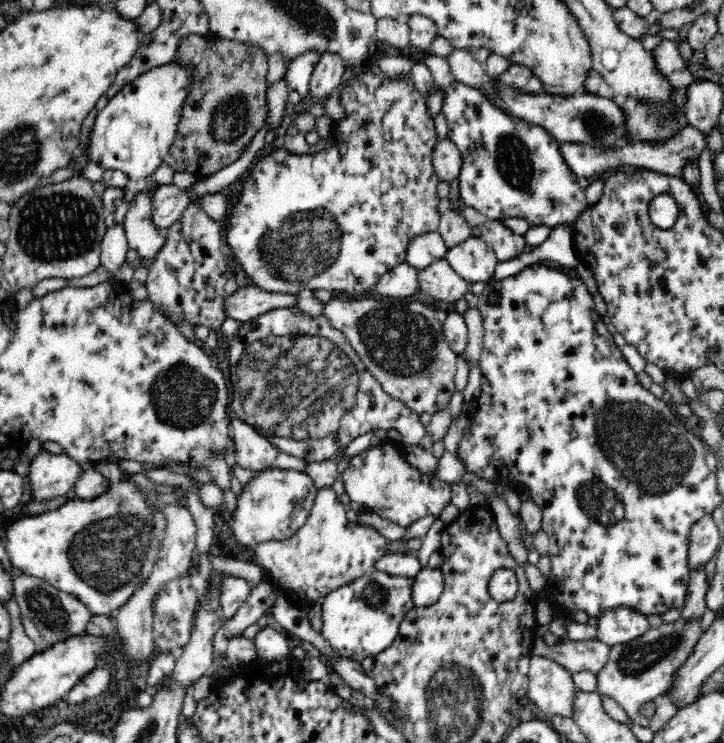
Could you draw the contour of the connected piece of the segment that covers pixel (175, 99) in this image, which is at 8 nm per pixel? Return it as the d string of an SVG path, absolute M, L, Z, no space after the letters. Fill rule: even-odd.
M171 61L119 90L96 118L88 144L90 162L96 160L105 169L121 170L134 182L153 177L176 138L190 81L191 72Z

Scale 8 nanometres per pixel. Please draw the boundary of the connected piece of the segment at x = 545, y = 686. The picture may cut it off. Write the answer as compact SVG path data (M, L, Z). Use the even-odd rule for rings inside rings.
M531 656L526 696L546 715L571 717L573 692L578 689L571 681L572 672L563 670L555 662Z

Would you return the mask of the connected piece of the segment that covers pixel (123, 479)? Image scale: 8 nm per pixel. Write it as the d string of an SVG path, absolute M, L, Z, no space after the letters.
M96 463L89 466L111 481L108 493L96 498L94 501L83 499L68 500L60 505L57 510L44 512L40 515L21 516L13 519L11 525L4 529L2 535L6 556L14 570L22 574L43 578L52 586L74 594L82 600L90 614L106 615L112 610L130 600L130 596L136 592L138 584L144 576L149 576L158 551L161 550L166 519L163 511L152 512L146 507L146 501L150 495L138 493L132 483L128 481L128 475L118 464Z

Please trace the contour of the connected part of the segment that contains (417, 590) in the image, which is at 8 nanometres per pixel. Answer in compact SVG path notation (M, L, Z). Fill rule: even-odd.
M421 568L413 578L411 603L419 610L436 603L445 590L445 581L441 569Z

